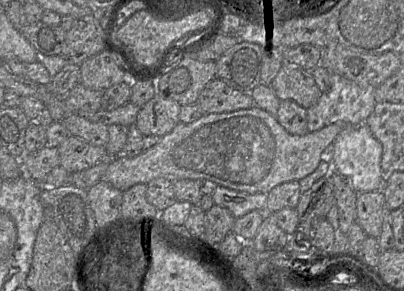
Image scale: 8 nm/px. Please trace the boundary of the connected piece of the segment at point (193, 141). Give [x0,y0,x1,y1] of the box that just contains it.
[101,105,354,194]

